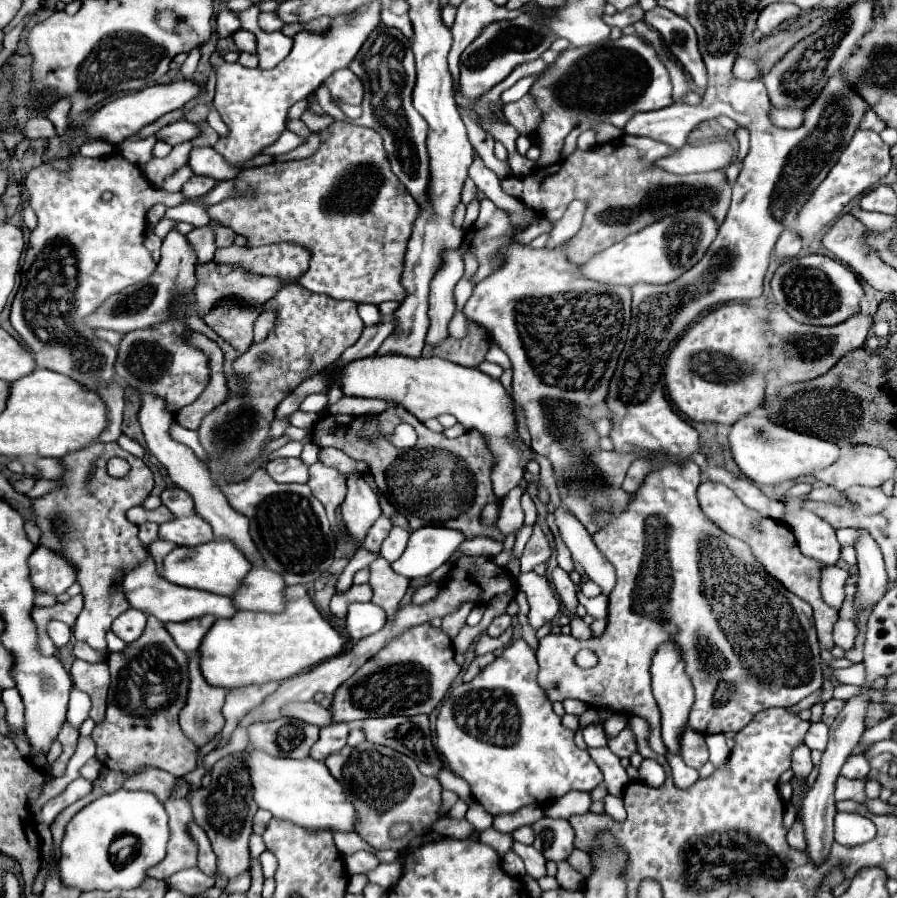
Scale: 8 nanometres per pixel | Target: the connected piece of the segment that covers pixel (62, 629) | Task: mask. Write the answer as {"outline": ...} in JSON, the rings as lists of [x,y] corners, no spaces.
{"outline":[[[51,621],[47,631],[49,631],[49,637],[53,639],[53,643],[55,643],[55,645],[67,645],[67,641],[71,639],[71,629],[69,629],[65,623]]]}

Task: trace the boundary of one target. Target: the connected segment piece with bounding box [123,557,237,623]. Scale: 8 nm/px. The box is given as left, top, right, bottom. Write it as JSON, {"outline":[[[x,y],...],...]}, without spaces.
{"outline":[[[151,557],[143,565],[139,565],[137,569],[133,569],[133,571],[129,571],[125,575],[123,589],[125,589],[125,595],[127,595],[129,603],[135,609],[151,613],[151,615],[155,615],[157,619],[161,619],[165,623],[169,623],[169,621],[199,619],[203,615],[215,615],[217,619],[231,619],[237,613],[237,607],[235,607],[231,597],[209,593],[209,591],[201,591],[201,589],[179,587],[179,585],[169,583],[163,577],[157,577],[157,571],[155,571],[155,565],[153,565]]]}

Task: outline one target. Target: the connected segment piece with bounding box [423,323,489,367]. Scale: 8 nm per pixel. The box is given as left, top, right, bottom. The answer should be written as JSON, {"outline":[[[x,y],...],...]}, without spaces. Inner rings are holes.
{"outline":[[[469,323],[469,333],[465,339],[457,341],[453,337],[447,337],[445,345],[439,345],[437,349],[429,349],[429,345],[425,345],[423,357],[437,355],[463,367],[477,367],[485,359],[487,349],[489,349],[487,333],[475,323]]]}

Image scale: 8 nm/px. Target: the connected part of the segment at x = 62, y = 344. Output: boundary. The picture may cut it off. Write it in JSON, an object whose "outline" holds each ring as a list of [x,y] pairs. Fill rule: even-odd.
{"outline":[[[79,153],[69,157],[69,169],[59,171],[49,163],[43,163],[29,171],[25,179],[29,191],[29,205],[37,215],[37,227],[31,231],[29,249],[25,251],[25,261],[21,267],[21,285],[11,305],[11,325],[23,337],[29,351],[33,351],[35,363],[41,369],[63,373],[81,385],[95,389],[99,383],[113,379],[113,361],[117,359],[117,349],[109,343],[97,339],[93,329],[83,323],[83,317],[93,313],[101,301],[121,289],[135,285],[149,277],[157,263],[143,245],[141,233],[147,229],[147,211],[153,205],[163,203],[165,207],[175,207],[187,201],[183,193],[167,193],[154,188],[139,165],[125,161],[119,153],[89,159]],[[103,195],[109,195],[105,201]]]}

